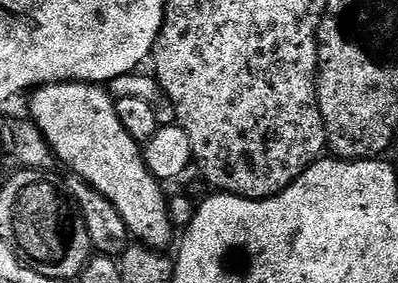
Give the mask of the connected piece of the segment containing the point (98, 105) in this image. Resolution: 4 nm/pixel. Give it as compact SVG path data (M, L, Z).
M49 83L32 90L29 98L30 118L47 138L56 160L64 163L72 176L83 179L103 197L109 197L113 209L125 217L125 225L140 244L167 249L177 234L171 222L169 195L163 192L164 184L148 169L143 159L144 148L121 125L110 90L93 83Z

